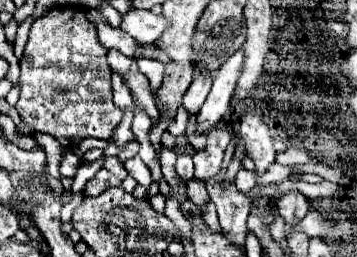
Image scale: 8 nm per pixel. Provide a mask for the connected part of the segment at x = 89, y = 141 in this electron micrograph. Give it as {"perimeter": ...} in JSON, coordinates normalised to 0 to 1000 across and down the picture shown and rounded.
{"perimeter":[[[249,533],[232,541],[218,564],[218,588],[227,584],[230,595],[258,580],[258,576],[277,576],[291,580],[303,564],[303,549],[286,541],[269,541],[263,533]]]}

